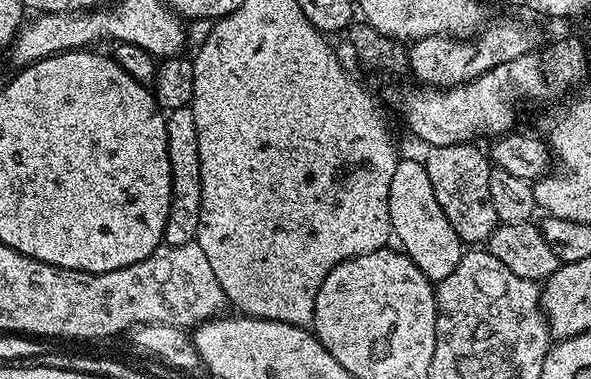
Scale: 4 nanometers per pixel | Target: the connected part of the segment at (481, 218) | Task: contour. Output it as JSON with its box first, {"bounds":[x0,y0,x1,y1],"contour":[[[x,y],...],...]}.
{"bounds":[422,141,499,244],"contour":[[[470,141],[444,146],[432,146],[422,159],[424,168],[429,172],[429,184],[433,184],[433,196],[445,212],[445,220],[453,224],[453,232],[464,244],[483,244],[495,231],[499,222],[497,212],[493,212],[493,200],[489,196],[489,176],[493,163],[486,153],[471,146]]]}

